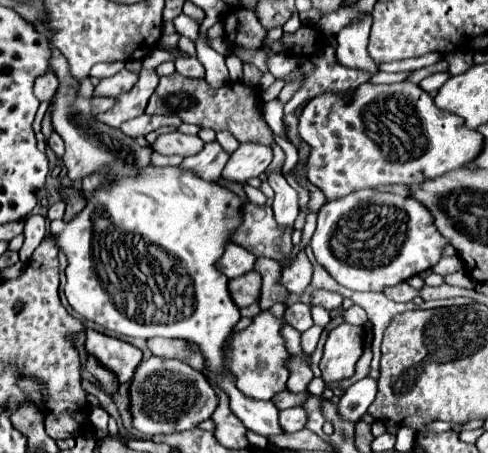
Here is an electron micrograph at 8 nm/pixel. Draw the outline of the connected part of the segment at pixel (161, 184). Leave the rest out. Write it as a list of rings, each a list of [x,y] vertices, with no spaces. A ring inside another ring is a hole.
[[[148,165],[144,167],[138,175],[132,177],[114,177],[108,181],[108,185],[98,187],[86,201],[86,207],[70,221],[52,221],[50,223],[50,235],[54,237],[58,249],[66,255],[68,259],[68,267],[66,267],[66,299],[72,305],[72,309],[82,315],[88,321],[94,321],[98,325],[102,325],[108,331],[116,331],[128,337],[142,337],[142,339],[152,339],[152,337],[176,337],[176,339],[186,339],[192,341],[200,347],[200,353],[204,355],[204,371],[208,381],[218,387],[220,391],[224,391],[230,397],[230,409],[232,413],[244,423],[246,429],[252,429],[254,433],[262,435],[262,437],[274,437],[274,435],[284,435],[284,429],[278,423],[278,415],[276,415],[276,407],[272,401],[256,401],[252,397],[244,397],[244,393],[240,393],[240,389],[236,387],[236,377],[230,373],[228,365],[224,363],[224,347],[232,335],[234,325],[240,321],[240,309],[238,305],[232,301],[230,291],[228,291],[228,277],[224,277],[224,273],[216,267],[218,259],[224,253],[224,247],[232,241],[232,235],[236,233],[236,229],[242,225],[242,207],[244,207],[244,199],[238,197],[234,191],[230,191],[226,185],[218,183],[218,181],[204,181],[202,177],[198,177],[196,173],[192,173],[190,169],[182,169],[182,167],[156,167],[156,165]]]

